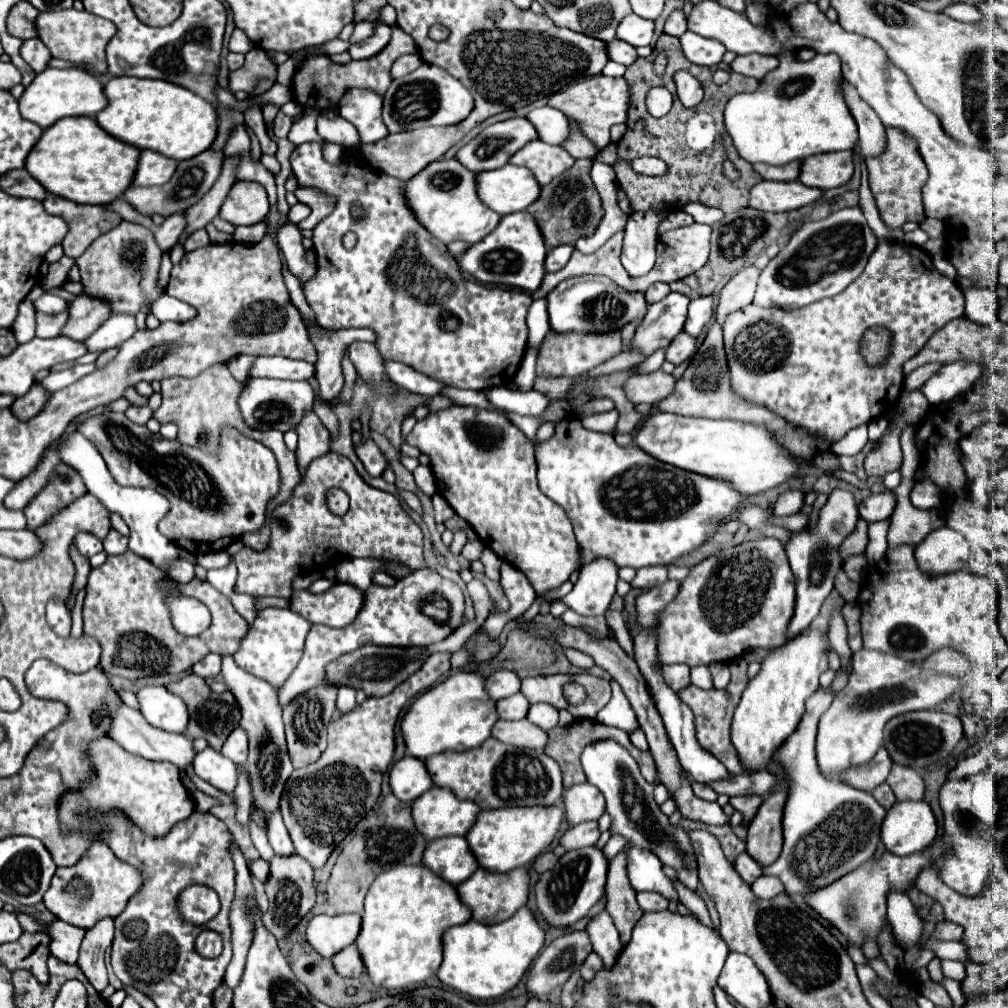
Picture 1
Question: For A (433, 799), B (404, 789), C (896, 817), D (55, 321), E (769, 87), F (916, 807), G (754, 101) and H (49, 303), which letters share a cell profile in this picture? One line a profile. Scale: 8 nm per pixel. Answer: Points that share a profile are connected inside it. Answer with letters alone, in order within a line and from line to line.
A
B
C F
D
E G
H

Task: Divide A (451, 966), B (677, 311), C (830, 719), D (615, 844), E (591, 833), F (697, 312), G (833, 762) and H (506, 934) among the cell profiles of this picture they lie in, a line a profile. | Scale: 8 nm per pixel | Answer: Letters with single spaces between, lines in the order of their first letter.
A H
B
C G
D
E
F

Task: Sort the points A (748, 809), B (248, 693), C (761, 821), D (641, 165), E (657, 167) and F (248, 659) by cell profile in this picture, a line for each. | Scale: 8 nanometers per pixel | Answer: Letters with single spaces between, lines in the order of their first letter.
A
B
C
D E
F

